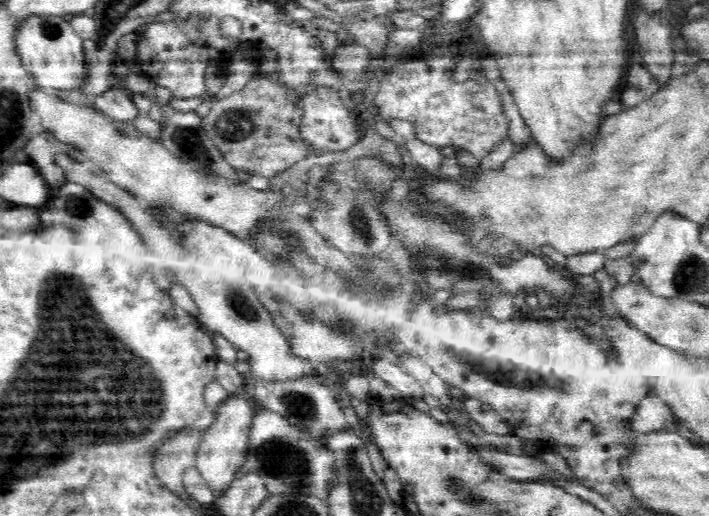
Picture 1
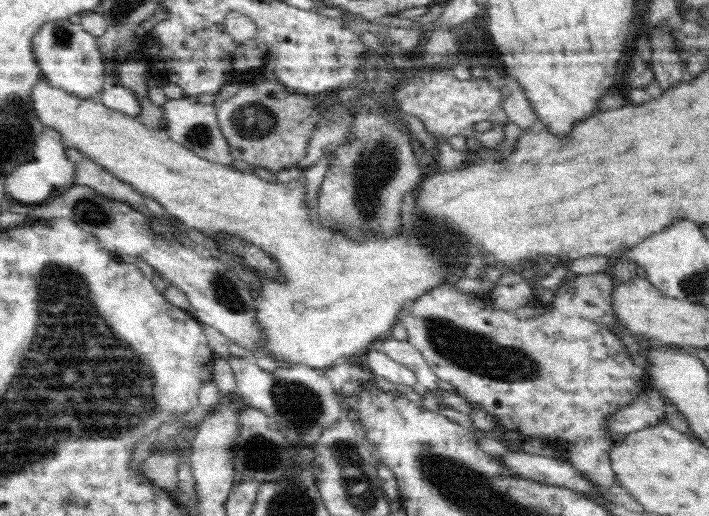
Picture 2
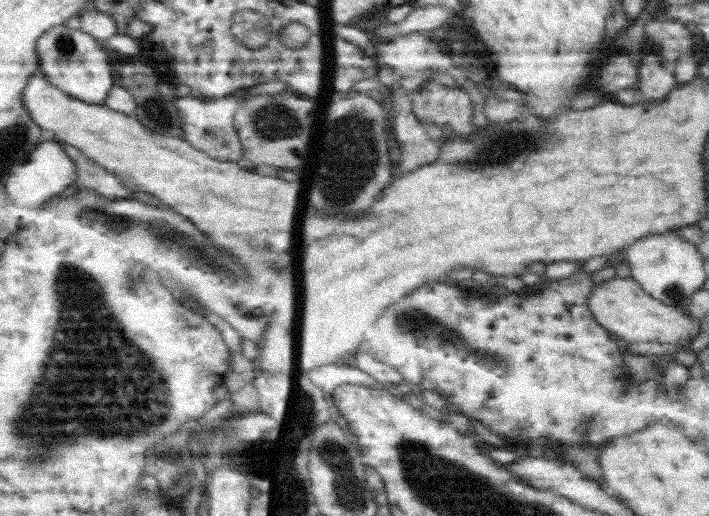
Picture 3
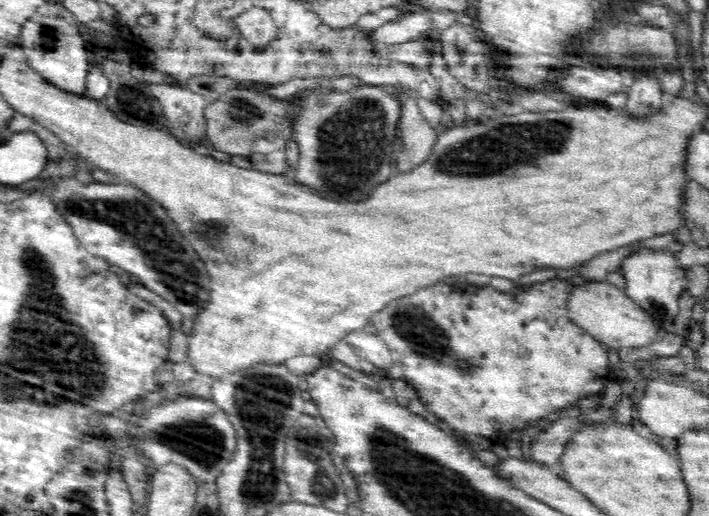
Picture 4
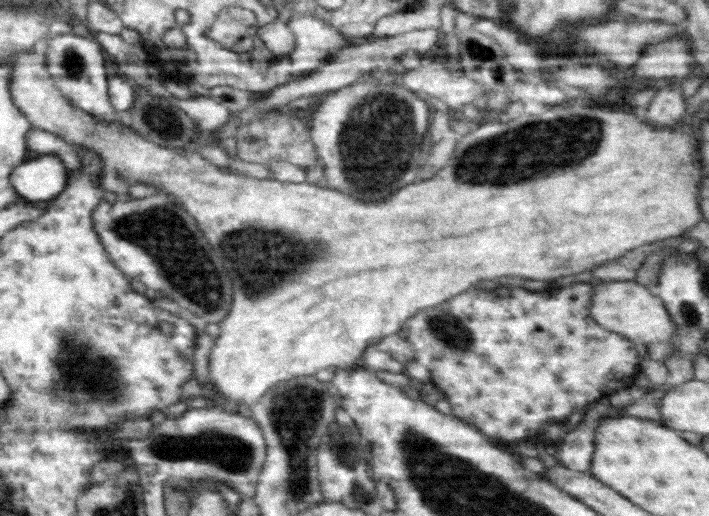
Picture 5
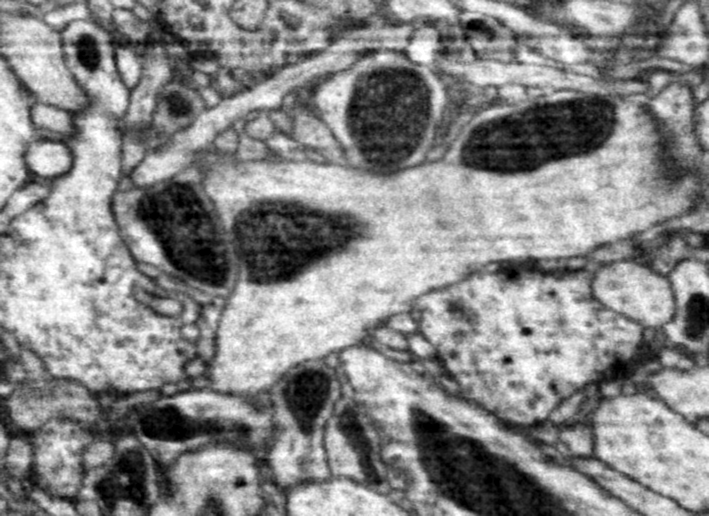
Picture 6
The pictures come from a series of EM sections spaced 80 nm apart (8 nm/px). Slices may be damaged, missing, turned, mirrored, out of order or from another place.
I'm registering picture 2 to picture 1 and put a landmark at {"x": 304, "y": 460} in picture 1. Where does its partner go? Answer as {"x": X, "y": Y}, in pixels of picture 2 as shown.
{"x": 300, "y": 456}

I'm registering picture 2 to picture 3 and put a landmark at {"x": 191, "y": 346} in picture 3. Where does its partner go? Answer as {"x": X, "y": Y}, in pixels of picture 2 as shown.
{"x": 171, "y": 340}

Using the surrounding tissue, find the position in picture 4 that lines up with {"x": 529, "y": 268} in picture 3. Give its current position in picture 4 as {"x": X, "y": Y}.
{"x": 517, "y": 270}

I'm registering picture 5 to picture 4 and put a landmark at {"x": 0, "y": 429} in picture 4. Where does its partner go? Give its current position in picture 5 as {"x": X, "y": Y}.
{"x": 33, "y": 447}

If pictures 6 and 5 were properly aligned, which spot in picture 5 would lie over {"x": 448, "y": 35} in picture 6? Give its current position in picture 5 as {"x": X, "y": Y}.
{"x": 437, "y": 54}

